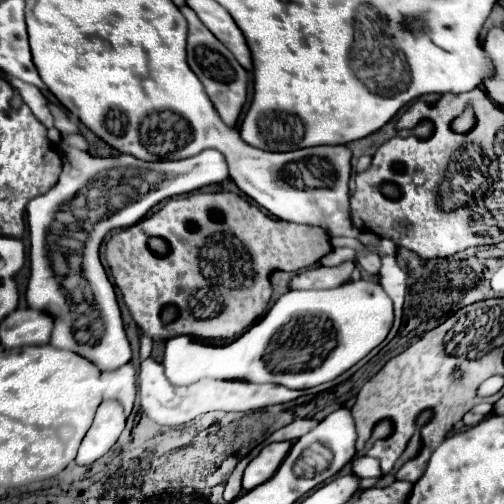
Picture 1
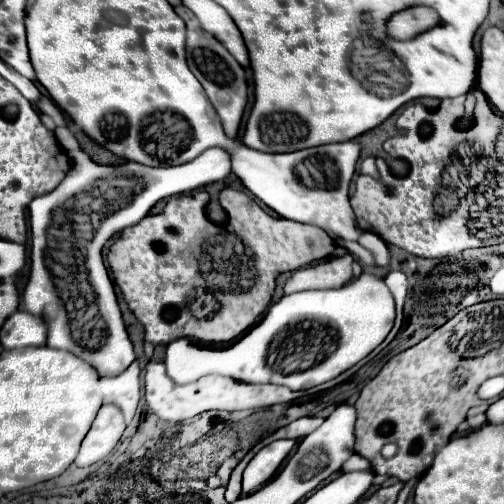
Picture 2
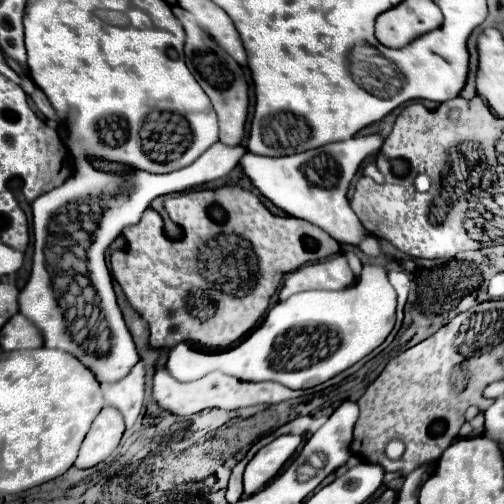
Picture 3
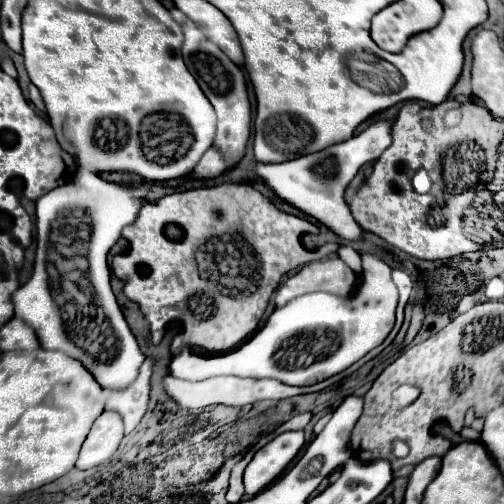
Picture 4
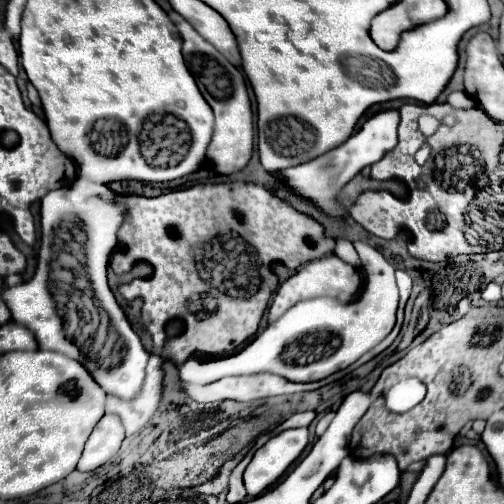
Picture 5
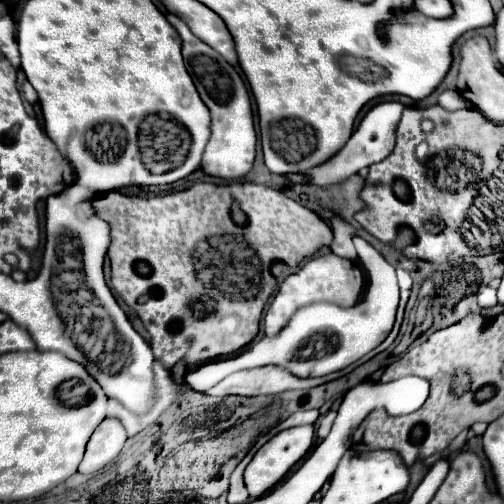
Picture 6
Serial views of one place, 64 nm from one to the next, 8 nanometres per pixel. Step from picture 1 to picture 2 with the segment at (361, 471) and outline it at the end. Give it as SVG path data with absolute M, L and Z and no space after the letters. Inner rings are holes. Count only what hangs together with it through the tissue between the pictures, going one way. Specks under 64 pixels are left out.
M353 454L348 460L343 464L341 468L341 472L347 473L352 471L360 471L360 470L374 470L374 467L364 457L359 454Z

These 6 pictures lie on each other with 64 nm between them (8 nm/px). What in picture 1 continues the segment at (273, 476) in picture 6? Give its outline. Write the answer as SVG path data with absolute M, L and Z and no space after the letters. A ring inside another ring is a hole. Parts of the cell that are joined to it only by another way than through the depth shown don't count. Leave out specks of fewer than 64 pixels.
M290 441L274 442L264 446L260 450L260 454L244 470L242 488L248 492L248 490L264 484L266 480L270 480L274 476L274 472L278 470L278 466L282 464L282 460L286 458L286 454L290 452L291 447Z

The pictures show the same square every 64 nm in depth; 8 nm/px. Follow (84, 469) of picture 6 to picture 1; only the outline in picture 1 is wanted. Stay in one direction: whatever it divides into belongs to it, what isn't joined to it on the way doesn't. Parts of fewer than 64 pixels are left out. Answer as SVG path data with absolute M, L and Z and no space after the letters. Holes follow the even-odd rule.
M104 400L98 406L94 424L90 426L90 430L86 432L80 444L76 464L86 466L102 458L116 444L118 436L124 430L124 424L126 424L126 416L120 404L116 404L116 400Z

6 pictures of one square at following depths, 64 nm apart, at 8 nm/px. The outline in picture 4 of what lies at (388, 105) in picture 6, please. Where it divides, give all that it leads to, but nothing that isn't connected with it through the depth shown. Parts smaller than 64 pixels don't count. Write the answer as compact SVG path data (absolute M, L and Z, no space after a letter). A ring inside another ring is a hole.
M378 120L346 142L328 146L322 152L302 156L300 160L292 160L288 164L276 164L276 166L258 164L256 172L258 172L258 176L262 176L266 180L266 184L280 198L284 198L292 206L300 208L302 212L314 216L316 220L324 222L338 236L354 240L360 236L362 228L354 222L350 208L344 202L344 190L366 162L378 160L380 154L392 144L392 126L394 126L394 120ZM334 168L336 168L336 176L334 176ZM334 194L336 194L336 198L334 198Z

